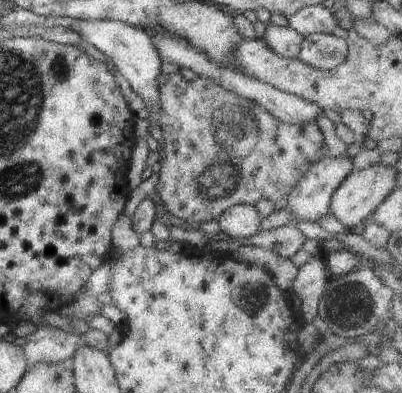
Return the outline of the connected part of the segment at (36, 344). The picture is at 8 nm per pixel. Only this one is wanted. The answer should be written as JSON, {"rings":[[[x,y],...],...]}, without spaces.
{"rings":[[[44,325],[27,335],[26,343],[21,349],[28,363],[27,369],[30,369],[36,363],[69,364],[72,355],[84,345],[100,349],[106,354],[108,336],[98,329],[89,329],[81,336],[76,336],[60,328]]]}

